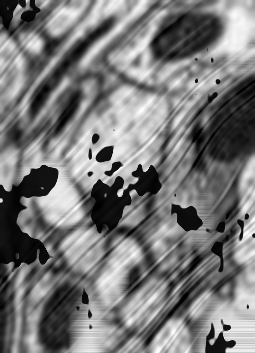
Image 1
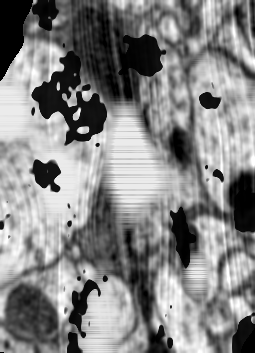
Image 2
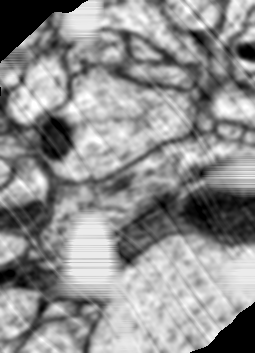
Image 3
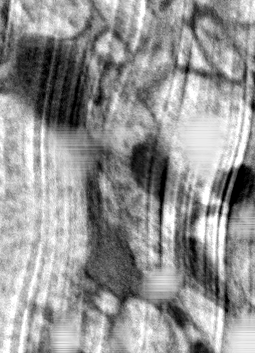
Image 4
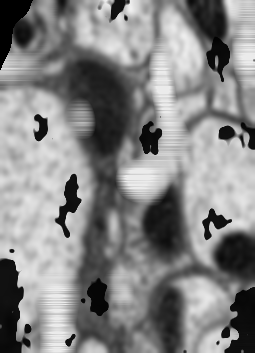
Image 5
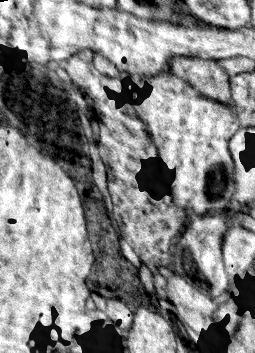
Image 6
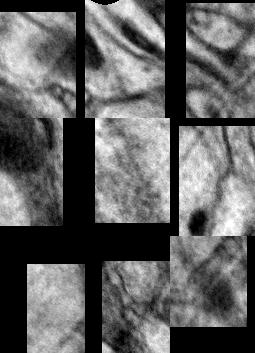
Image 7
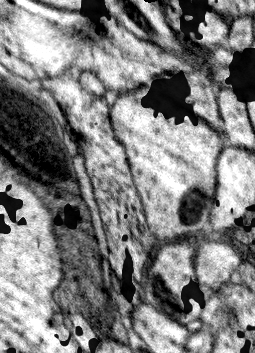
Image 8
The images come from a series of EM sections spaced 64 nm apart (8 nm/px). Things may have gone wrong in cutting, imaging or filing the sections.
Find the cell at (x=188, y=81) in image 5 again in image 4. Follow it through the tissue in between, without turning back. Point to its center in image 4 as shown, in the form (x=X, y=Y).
(x=123, y=9)

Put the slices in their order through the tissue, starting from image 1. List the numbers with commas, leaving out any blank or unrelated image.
1, 7, 8, 6, 3, 2, 4, 5

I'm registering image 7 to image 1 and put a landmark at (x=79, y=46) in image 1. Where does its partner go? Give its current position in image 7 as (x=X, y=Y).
(x=202, y=62)

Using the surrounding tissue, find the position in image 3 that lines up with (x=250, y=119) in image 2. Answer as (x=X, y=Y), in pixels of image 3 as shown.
(x=109, y=99)

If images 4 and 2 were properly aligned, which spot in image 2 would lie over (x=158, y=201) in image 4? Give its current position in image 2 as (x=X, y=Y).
(x=181, y=181)

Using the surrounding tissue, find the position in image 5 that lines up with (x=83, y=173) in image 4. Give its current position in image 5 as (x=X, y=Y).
(x=92, y=196)

